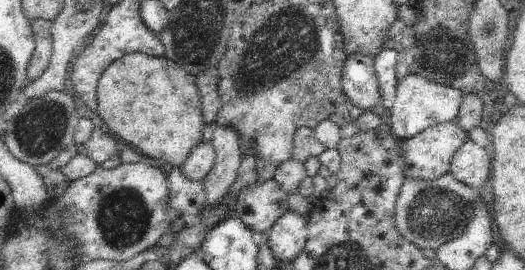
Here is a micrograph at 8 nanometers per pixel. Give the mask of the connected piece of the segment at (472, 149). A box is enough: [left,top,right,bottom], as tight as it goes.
[449,138,492,187]

